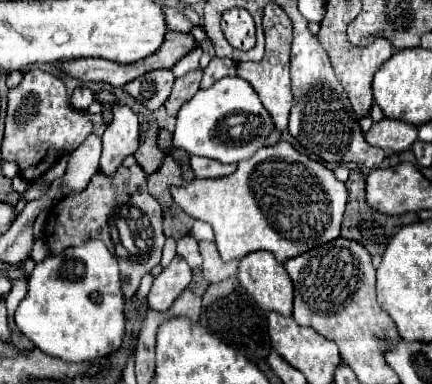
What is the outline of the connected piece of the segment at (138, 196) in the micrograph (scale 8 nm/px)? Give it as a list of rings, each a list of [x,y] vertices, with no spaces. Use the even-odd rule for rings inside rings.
[[[134,164],[130,168],[118,168],[112,176],[98,170],[82,192],[70,192],[60,202],[56,202],[48,216],[46,238],[52,254],[60,254],[64,248],[80,246],[86,238],[100,238],[112,254],[116,254],[116,244],[112,242],[112,224],[118,228],[120,244],[128,250],[128,256],[120,256],[120,282],[126,300],[134,296],[140,286],[140,278],[160,264],[164,230],[162,230],[162,210],[158,202],[150,196],[146,188],[144,170]]]

